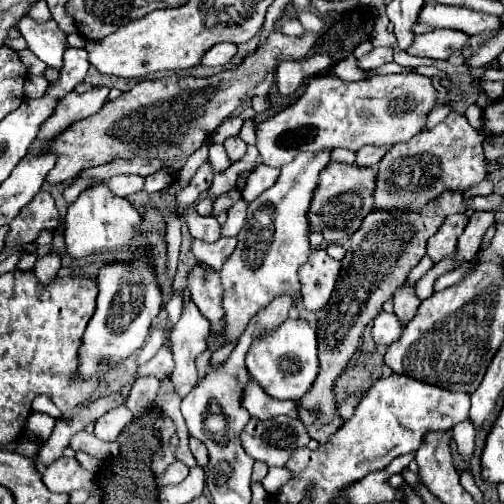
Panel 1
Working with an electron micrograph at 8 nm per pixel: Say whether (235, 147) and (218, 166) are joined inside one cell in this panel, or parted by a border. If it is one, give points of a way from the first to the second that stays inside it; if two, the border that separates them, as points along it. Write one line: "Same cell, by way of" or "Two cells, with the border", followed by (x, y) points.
Two cells, with the border (223, 144), (224, 148), (226, 149), (226, 152), (228, 153), (229, 161), (232, 161), (233, 163)

